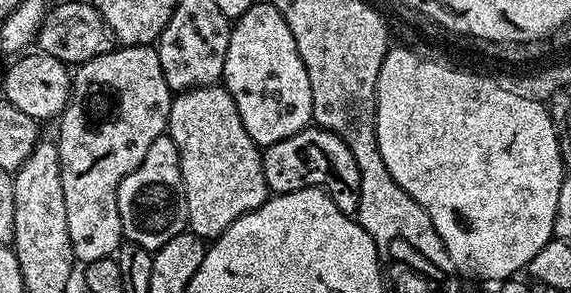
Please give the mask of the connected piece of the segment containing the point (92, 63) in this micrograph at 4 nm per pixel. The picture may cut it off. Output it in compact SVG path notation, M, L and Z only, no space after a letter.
M120 45L89 59L74 71L71 99L57 122L57 145L61 160L61 188L65 188L65 224L69 224L69 244L76 263L86 264L118 255L119 247L125 241L121 212L117 208L119 185L129 172L143 163L149 144L166 131L172 97L169 84L165 84L165 72L161 72L159 51L154 45Z

